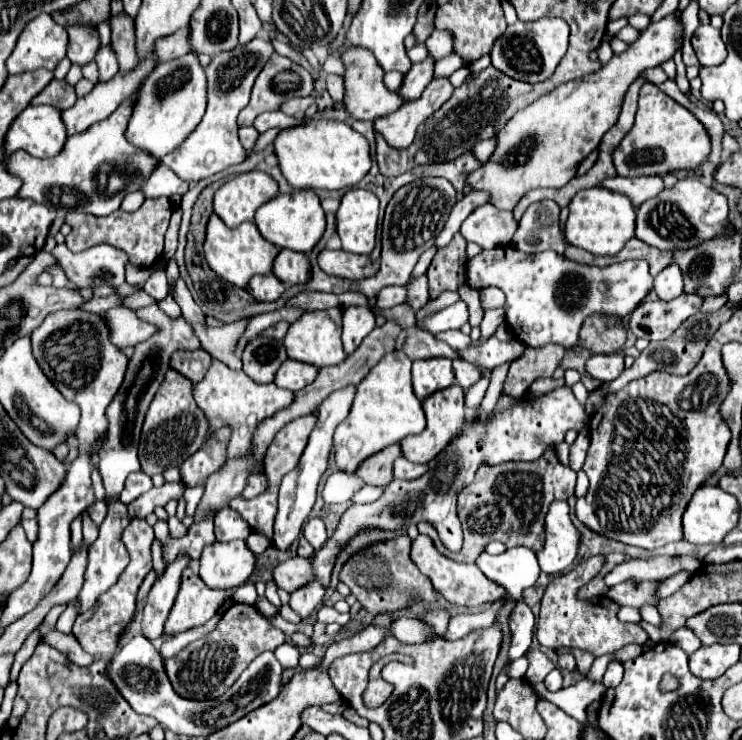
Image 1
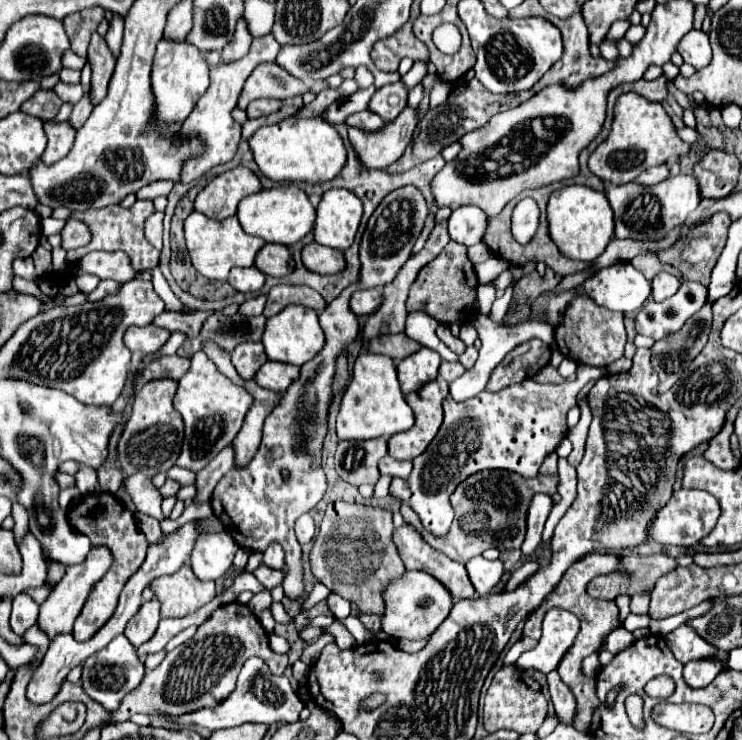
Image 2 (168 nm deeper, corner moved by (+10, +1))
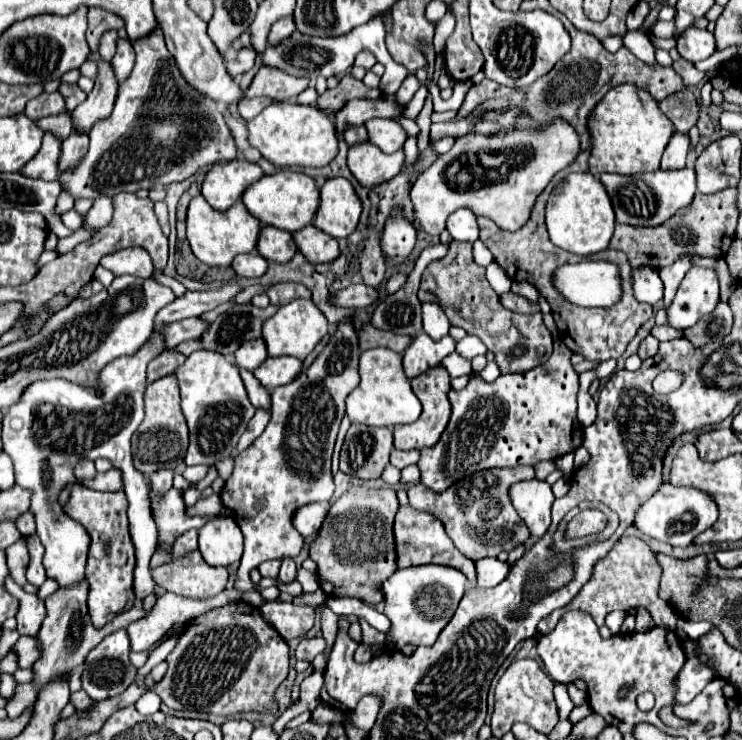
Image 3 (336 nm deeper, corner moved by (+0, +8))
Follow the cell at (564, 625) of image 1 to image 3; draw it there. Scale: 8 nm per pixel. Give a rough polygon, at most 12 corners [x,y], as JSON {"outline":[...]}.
{"outline":[[622,536],[592,578],[538,622],[580,608],[598,626],[608,612],[648,608],[656,626],[676,628],[658,596],[660,564],[636,536]]}

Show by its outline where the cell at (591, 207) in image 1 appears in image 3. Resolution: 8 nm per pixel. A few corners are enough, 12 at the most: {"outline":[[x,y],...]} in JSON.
{"outline":[[596,176],[550,194],[550,240],[578,256],[608,248],[614,208]]}

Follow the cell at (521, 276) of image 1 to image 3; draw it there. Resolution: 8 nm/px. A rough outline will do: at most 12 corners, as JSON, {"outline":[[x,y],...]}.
{"outline":[[632,268],[638,302],[652,306],[664,294],[658,270]]}

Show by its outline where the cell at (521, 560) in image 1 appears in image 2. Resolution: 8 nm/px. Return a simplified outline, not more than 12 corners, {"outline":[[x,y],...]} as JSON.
{"outline":[[500,559],[466,563],[476,593],[488,595],[502,579]]}

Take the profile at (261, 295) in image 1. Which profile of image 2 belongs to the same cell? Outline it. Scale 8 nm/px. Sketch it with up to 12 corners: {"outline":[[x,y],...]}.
{"outline":[[256,267],[230,271],[236,291],[260,291],[266,275]]}

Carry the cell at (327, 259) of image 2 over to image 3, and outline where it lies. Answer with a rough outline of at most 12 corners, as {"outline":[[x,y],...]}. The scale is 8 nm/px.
{"outline":[[316,226],[294,232],[298,250],[312,264],[340,258],[338,240]]}

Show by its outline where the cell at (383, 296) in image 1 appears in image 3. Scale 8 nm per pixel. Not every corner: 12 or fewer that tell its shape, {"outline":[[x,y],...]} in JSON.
{"outline":[[366,284],[348,286],[332,296],[344,308],[368,308],[378,290]]}

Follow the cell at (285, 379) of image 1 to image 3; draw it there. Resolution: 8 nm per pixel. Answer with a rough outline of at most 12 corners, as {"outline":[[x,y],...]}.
{"outline":[[294,356],[268,358],[254,376],[268,390],[302,372]]}

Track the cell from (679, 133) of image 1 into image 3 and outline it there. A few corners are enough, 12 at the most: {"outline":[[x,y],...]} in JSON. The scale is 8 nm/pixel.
{"outline":[[612,88],[592,112],[590,174],[660,168],[674,134],[648,90]]}

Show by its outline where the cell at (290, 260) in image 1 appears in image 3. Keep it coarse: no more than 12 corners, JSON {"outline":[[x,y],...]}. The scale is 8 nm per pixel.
{"outline":[[262,228],[256,250],[266,260],[290,262],[298,252],[290,232]]}

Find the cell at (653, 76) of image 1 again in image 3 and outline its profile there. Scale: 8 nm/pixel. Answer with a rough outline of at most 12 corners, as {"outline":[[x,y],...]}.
{"outline":[[640,30],[624,36],[624,46],[648,66],[656,66],[656,50]]}

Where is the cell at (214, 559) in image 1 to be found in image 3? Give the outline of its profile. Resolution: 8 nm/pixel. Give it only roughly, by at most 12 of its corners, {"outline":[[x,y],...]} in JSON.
{"outline":[[234,518],[200,528],[200,552],[210,566],[230,566],[242,556]]}

